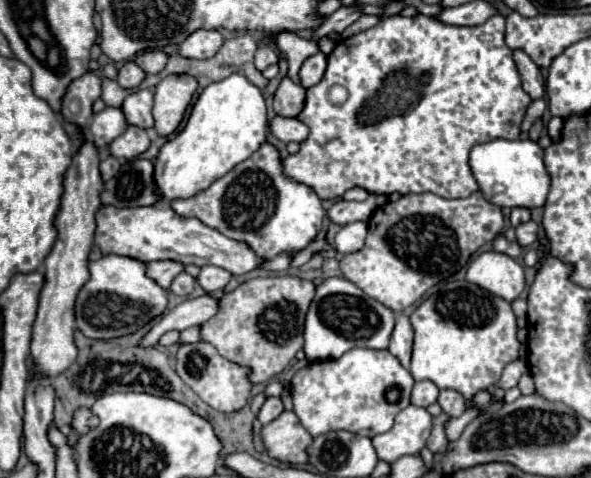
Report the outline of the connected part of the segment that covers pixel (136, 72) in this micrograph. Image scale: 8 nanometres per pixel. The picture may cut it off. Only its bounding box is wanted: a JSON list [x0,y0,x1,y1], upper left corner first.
[117,61,145,89]

